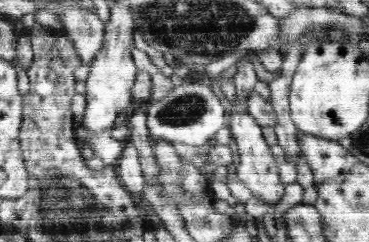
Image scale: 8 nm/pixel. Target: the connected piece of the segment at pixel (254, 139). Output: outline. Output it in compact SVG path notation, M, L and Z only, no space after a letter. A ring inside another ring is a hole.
M233 79L224 82L221 85L222 94L228 100L232 107L230 108L230 118L228 125L232 131L233 149L237 165L237 174L235 178L240 180L250 191L255 198L260 198L261 201L266 201L270 206L274 206L282 200L285 194L285 188L280 182L276 158L274 158L271 147L266 144L266 140L262 135L262 127L251 116L251 111L236 99L236 89Z

